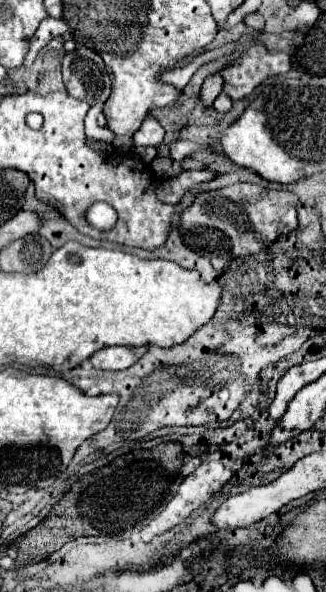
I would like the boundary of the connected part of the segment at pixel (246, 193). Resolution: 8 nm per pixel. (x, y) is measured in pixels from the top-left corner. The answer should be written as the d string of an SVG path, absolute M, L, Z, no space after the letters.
M247 182L217 188L217 190L207 190L207 192L201 192L193 200L193 204L181 212L179 234L187 248L191 248L193 252L207 258L215 270L223 270L231 260L235 260L239 256L257 254L257 252L269 248L281 234L287 236L287 234L295 232L299 226L297 210L295 210L297 202L299 202L299 196L293 192L271 190L271 188L263 188L259 184L247 184Z

